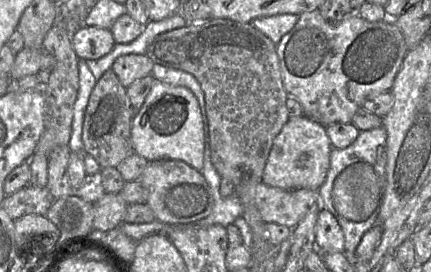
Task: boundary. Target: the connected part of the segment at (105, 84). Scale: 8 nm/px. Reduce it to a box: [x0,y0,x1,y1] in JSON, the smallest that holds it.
[82,68,135,168]

